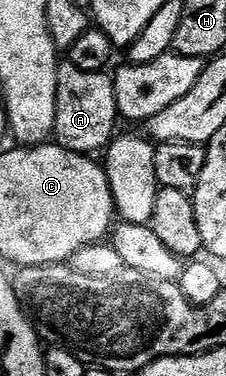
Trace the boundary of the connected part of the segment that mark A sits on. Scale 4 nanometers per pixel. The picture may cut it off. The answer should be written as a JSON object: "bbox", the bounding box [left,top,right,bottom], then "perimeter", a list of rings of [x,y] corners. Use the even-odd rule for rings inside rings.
{"bbox":[55,60,120,155],"perimeter":[[[67,60],[61,61],[56,67],[58,72],[58,88],[56,89],[56,129],[55,141],[62,148],[73,150],[79,154],[95,155],[95,150],[103,151],[117,133],[116,122],[120,118],[118,104],[114,100],[114,84],[112,74],[108,72],[82,72],[82,68],[74,68]]]}

